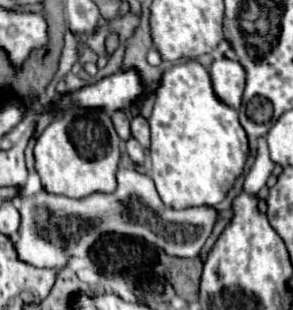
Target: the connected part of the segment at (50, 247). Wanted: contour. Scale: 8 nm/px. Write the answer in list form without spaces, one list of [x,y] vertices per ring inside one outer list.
[[[118,169],[118,187],[114,193],[94,193],[82,199],[70,199],[40,191],[34,197],[24,197],[20,205],[22,225],[20,239],[16,241],[18,257],[34,267],[58,267],[64,269],[68,255],[88,255],[94,241],[102,233],[122,233],[142,237],[174,257],[196,257],[212,235],[218,221],[218,211],[210,205],[172,209],[158,197],[152,177],[138,173],[136,169]]]

